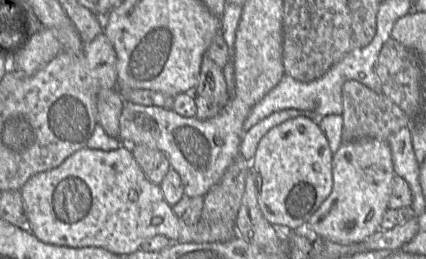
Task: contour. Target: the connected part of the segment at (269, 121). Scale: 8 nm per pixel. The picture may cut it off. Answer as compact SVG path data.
M286 109L271 114L269 117L256 124L245 133L240 146L240 154L245 160L251 162L255 156L260 140L272 128L282 124L289 119L293 119L299 116L308 117L310 115L311 114L309 112L296 109Z

